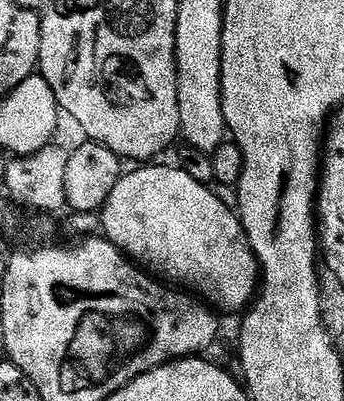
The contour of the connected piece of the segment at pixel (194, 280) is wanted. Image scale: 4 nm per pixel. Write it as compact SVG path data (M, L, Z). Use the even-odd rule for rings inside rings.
M145 164L136 168L139 168L130 173L124 173L117 184L113 188L113 192L110 193L109 200L103 206L101 211L101 217L103 217L104 235L107 240L113 243L119 250L133 259L138 265L141 265L144 269L147 269L150 273L165 279L166 281L186 286L196 286L200 291L197 291L210 305L217 307L220 311L229 310L231 312L239 310L244 311L254 299L258 291L258 283L261 276L261 266L255 258L255 254L251 250L251 246L247 242L246 230L243 228L238 215L213 192L208 185L199 183L193 179L185 169L176 166L153 166L155 164Z

